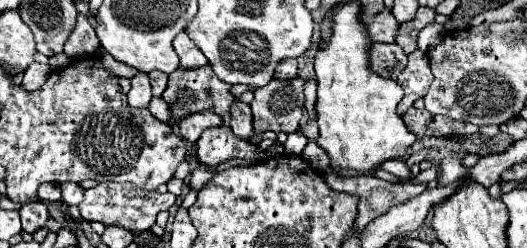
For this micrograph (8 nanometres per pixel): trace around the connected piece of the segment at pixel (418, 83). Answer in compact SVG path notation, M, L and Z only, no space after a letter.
M415 50L409 54L409 64L405 66L405 70L399 74L399 84L403 84L403 90L405 90L405 96L403 100L399 102L399 108L397 112L403 116L417 98L425 96L429 86L431 86L431 80L433 80L433 74L431 74L431 68L429 68L429 58L425 52L421 50Z

